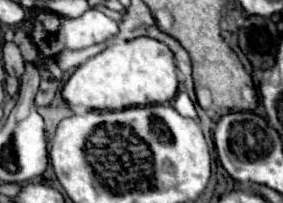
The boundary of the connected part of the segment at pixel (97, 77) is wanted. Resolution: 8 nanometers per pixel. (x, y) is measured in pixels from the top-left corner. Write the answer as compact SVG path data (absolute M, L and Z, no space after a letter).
M137 37L131 41L111 43L99 55L87 59L69 77L63 87L63 97L71 107L117 111L127 107L161 105L175 99L179 87L175 55L157 39Z

